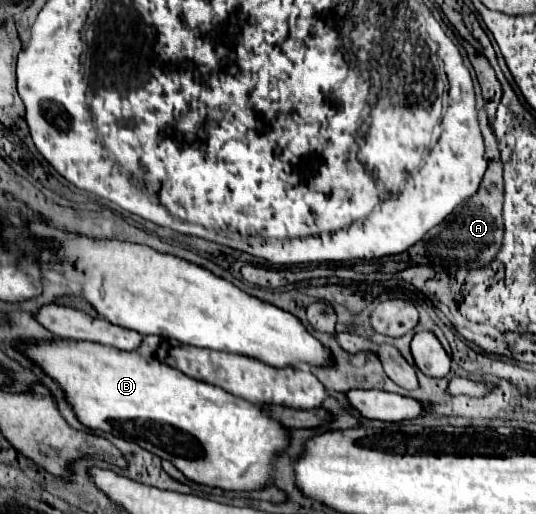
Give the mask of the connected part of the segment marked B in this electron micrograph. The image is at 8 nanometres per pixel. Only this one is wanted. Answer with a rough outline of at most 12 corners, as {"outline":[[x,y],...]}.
{"outline":[[18,350],[86,428],[222,490],[272,480],[288,430],[154,356]]}

